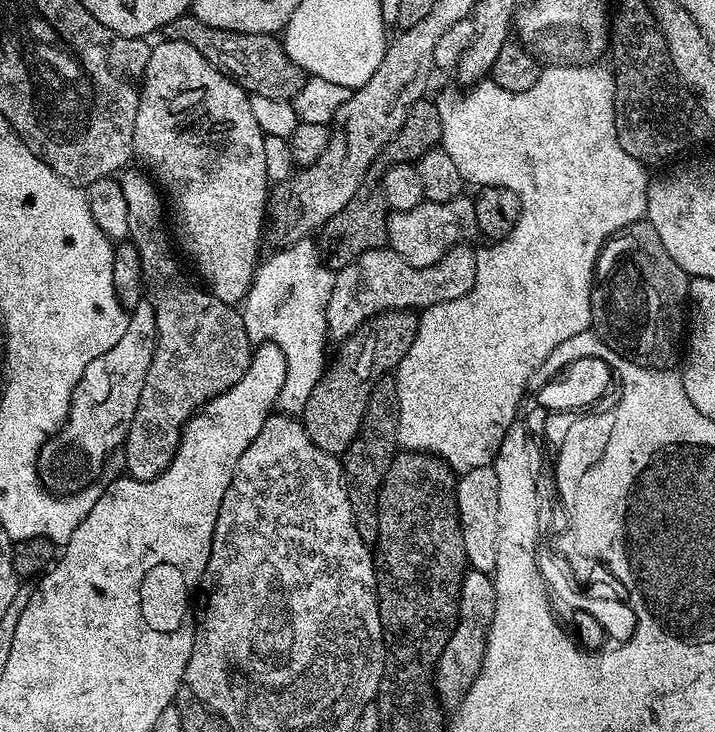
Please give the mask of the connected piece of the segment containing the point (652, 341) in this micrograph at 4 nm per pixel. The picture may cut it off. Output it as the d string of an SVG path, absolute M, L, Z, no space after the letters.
M637 222L629 228L624 228L605 243L599 258L596 259L592 282L591 323L595 335L602 342L606 342L612 354L617 357L625 356L629 365L667 369L675 360L677 363L682 337L686 332L689 279L682 266L678 266L678 262L670 258L670 254L666 254L666 246L662 246L662 238L654 230L652 223Z

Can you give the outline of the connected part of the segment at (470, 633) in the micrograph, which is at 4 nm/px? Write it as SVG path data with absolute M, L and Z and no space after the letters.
M465 571L460 589L468 592L468 600L464 600L464 620L460 620L460 628L456 628L456 636L452 636L452 644L448 644L444 660L440 660L440 696L444 696L448 704L456 704L460 692L468 688L468 680L476 676L476 664L480 664L480 652L486 652L487 631L496 609L496 586L489 573Z

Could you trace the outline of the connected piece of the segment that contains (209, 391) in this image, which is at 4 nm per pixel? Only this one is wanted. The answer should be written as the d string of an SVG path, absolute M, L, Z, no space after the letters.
M124 170L119 173L118 179L122 186L122 198L126 198L126 214L128 215L128 240L132 242L138 250L138 256L141 259L141 274L143 283L146 285L147 295L150 297L152 309L156 311L156 345L154 346L154 358L150 358L150 370L146 370L146 382L142 386L142 398L138 398L138 410L134 410L134 422L130 422L130 430L126 434L122 445L122 453L124 452L124 469L127 475L133 480L153 480L158 478L158 474L162 474L170 466L170 462L176 453L176 447L180 445L180 438L184 430L184 425L188 423L194 413L200 411L200 407L207 400L212 400L218 394L222 394L226 390L230 390L230 386L234 386L238 382L238 378L242 378L242 374L246 374L246 370L252 361L252 353L254 345L252 339L246 334L246 326L244 318L239 307L227 304L219 300L214 293L208 291L207 287L201 286L199 283L191 284L188 280L180 277L180 264L171 256L172 248L174 252L174 244L170 239L170 228L166 223L166 204L162 199L162 193L155 183L143 171L128 172Z

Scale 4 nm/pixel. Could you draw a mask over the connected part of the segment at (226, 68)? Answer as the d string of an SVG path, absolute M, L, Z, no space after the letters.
M185 14L166 22L162 30L163 39L187 42L218 70L222 70L236 80L251 95L262 98L278 98L295 101L302 90L306 73L286 54L283 43L272 34L246 34L227 32L214 26L206 26L197 16Z

